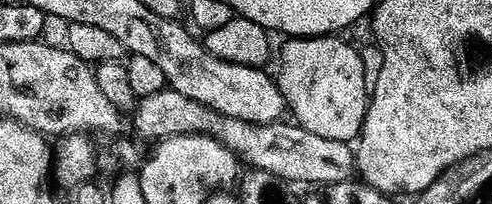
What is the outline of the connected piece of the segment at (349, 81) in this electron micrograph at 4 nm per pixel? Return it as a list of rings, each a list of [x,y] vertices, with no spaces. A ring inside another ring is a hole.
[[[337,36],[299,37],[287,40],[282,49],[282,79],[280,86],[286,96],[289,112],[297,124],[303,125],[312,135],[320,135],[323,139],[357,142],[362,136],[362,128],[366,122],[366,113],[372,100],[371,90],[366,89],[366,65],[362,57],[346,41],[338,41]]]

